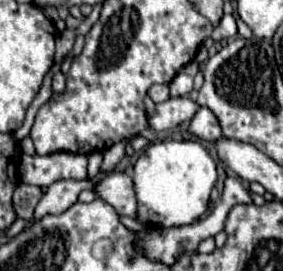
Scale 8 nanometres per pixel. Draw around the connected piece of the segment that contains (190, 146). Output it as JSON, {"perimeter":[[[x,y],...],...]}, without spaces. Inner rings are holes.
{"perimeter":[[[197,141],[151,143],[133,165],[137,221],[143,225],[183,227],[195,223],[209,209],[209,195],[217,181],[213,157]]]}

